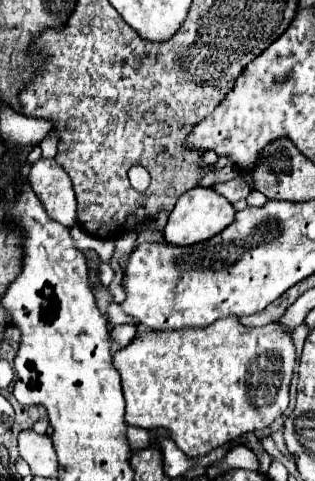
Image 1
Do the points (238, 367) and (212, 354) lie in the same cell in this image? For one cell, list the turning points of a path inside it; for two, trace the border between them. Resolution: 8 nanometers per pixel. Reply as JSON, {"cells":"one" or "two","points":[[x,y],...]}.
{"cells":"one","points":[[224,354]]}

